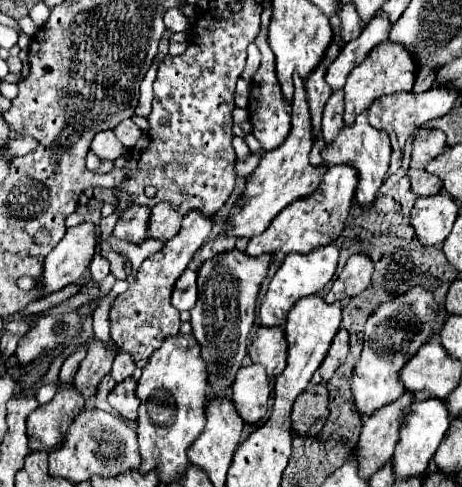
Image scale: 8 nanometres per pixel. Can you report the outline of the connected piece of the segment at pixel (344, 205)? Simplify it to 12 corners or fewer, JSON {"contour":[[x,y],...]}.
{"contour":[[328,168],[244,254],[308,254],[344,230],[358,174]]}

